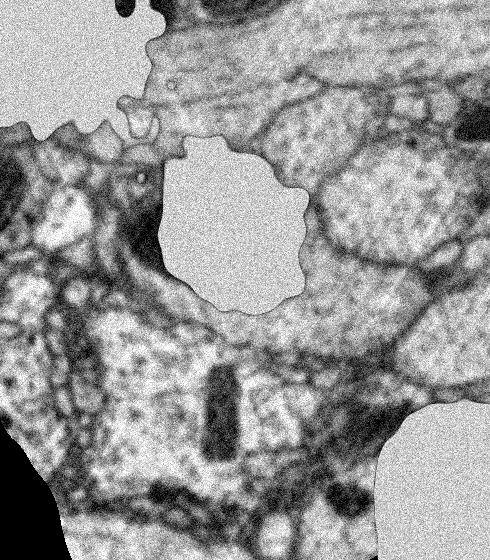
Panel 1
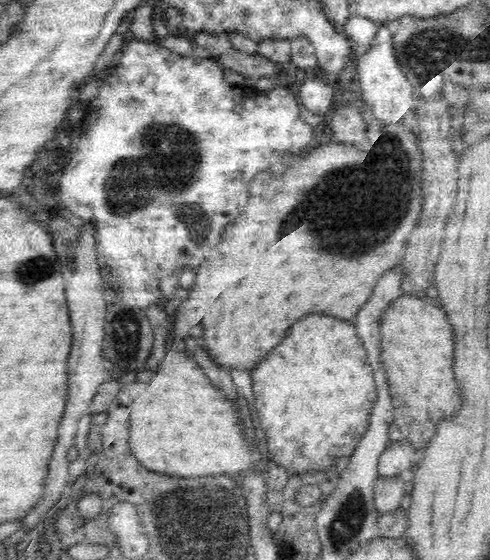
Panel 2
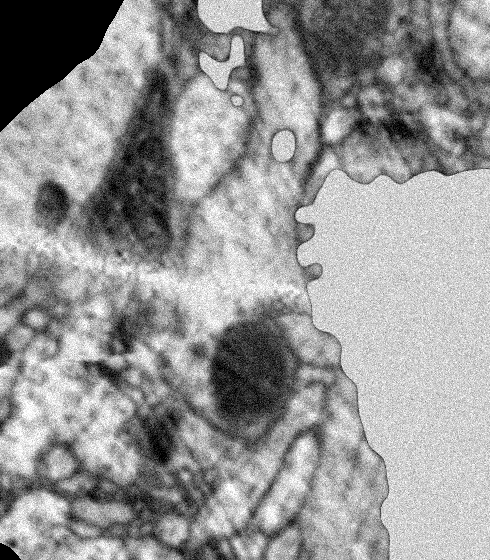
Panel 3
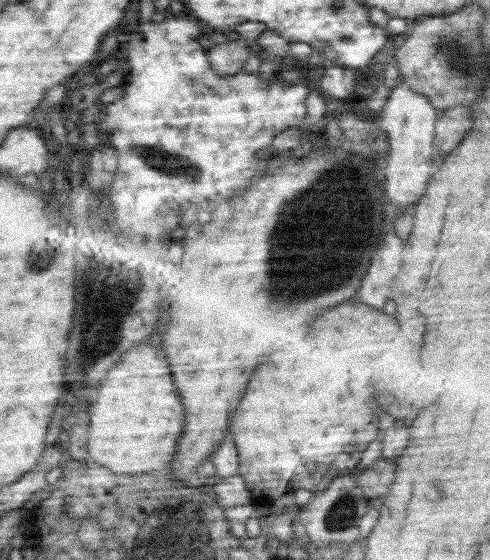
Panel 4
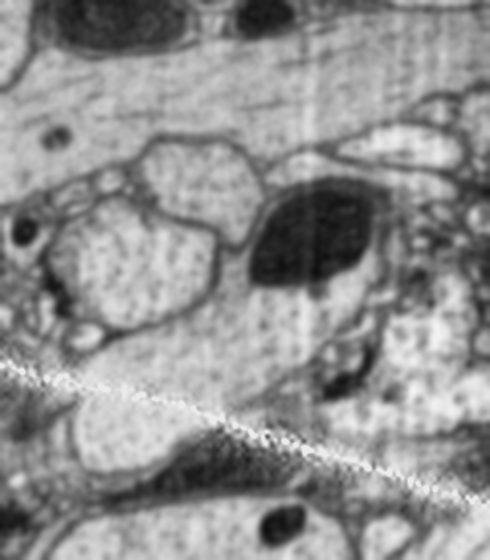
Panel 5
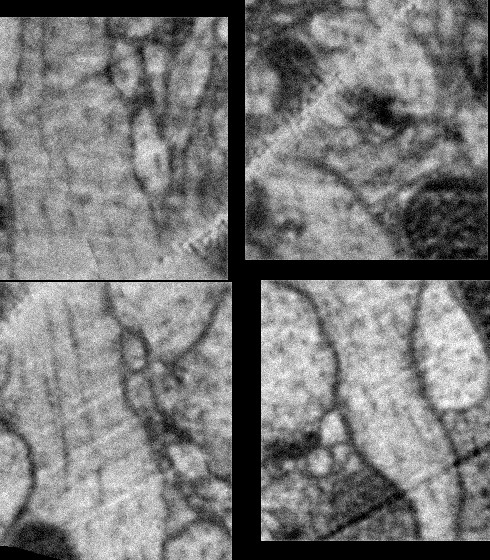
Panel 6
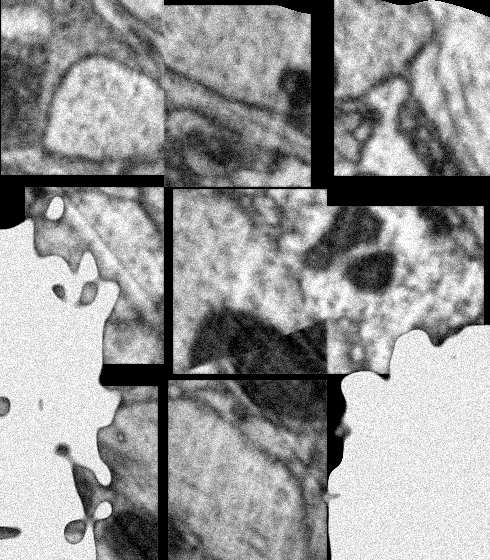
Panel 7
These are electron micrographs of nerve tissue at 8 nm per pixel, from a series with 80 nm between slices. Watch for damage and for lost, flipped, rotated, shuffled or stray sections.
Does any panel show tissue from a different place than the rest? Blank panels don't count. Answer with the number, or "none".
none

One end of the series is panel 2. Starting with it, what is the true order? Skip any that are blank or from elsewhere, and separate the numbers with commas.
2, 7, 1, 4, 5, 3, 6

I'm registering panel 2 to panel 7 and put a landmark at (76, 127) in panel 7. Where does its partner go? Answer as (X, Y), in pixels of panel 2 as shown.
(200, 441)

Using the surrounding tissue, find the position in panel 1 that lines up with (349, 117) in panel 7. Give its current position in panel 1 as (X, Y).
(292, 485)

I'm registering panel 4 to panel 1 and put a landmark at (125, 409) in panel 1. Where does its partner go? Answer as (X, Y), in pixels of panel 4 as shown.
(211, 80)

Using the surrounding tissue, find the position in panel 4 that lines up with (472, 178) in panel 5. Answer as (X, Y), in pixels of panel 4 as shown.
(380, 88)

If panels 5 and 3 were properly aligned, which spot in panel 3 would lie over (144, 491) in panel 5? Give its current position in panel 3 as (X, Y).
(156, 110)

